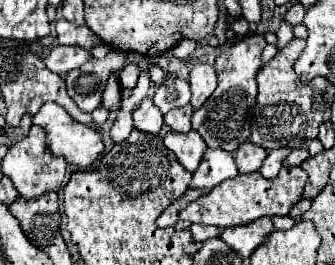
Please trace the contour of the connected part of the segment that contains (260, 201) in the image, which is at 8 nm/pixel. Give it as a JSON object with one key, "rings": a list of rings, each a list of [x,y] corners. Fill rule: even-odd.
{"rings":[[[283,167],[275,179],[263,179],[261,173],[237,175],[233,179],[225,179],[209,195],[203,195],[195,203],[187,205],[179,213],[179,219],[191,221],[191,223],[201,223],[201,225],[215,225],[215,227],[225,229],[225,227],[247,225],[261,217],[287,215],[291,211],[291,207],[301,199],[305,181],[307,181],[307,173],[301,167]]]}

